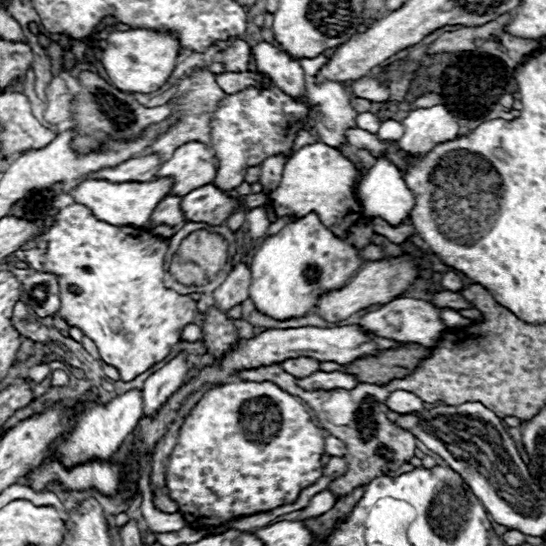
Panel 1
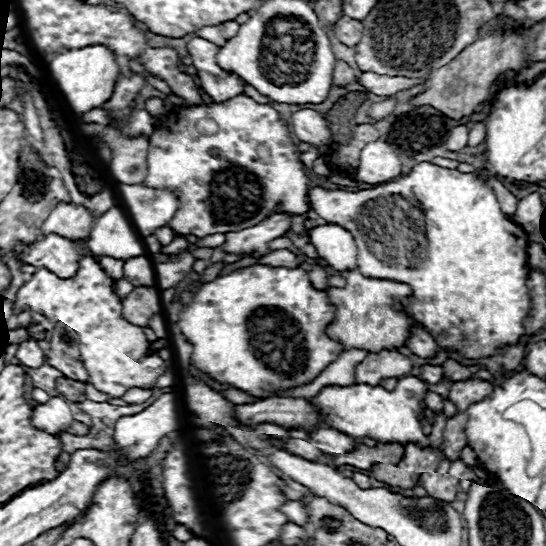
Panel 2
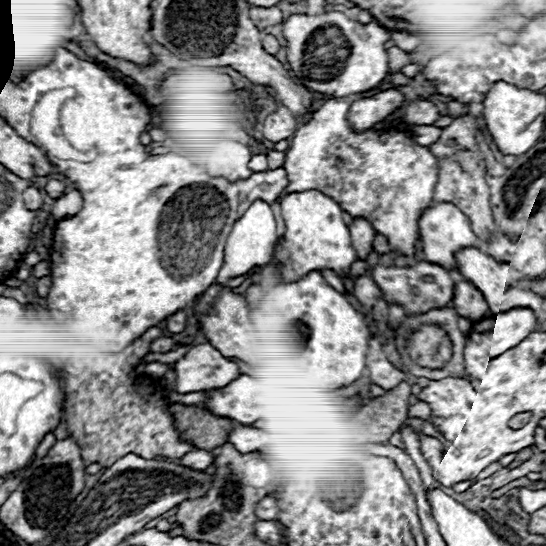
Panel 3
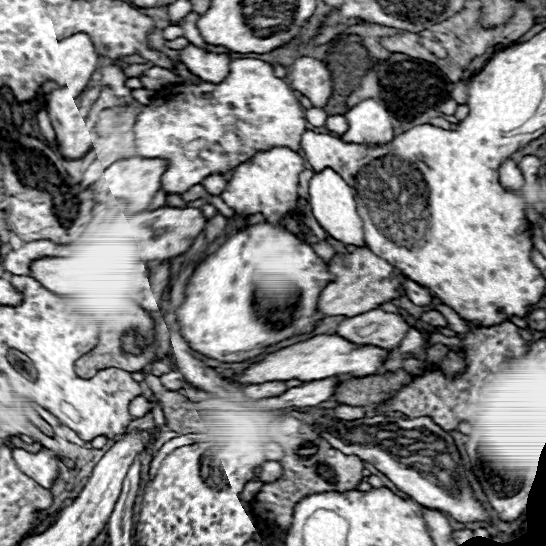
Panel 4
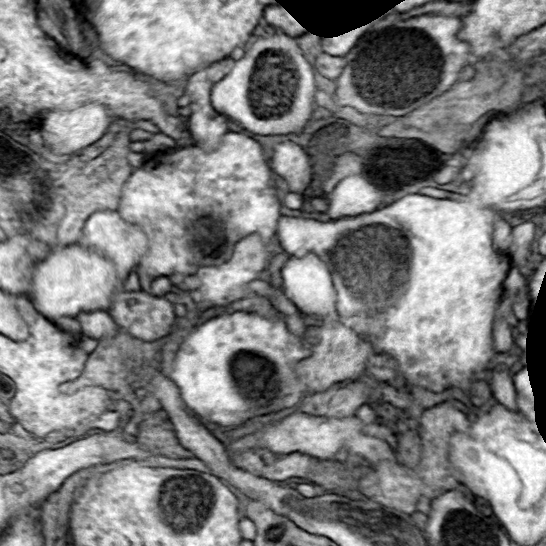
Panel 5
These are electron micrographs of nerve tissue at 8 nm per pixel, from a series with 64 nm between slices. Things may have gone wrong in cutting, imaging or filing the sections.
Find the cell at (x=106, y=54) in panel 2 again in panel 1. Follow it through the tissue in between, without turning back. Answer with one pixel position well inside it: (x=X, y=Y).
(x=139, y=60)

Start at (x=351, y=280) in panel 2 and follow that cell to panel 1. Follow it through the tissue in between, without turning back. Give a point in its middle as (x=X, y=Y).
(x=379, y=282)

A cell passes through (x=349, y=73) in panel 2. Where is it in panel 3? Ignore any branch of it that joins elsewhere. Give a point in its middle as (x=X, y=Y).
(x=270, y=44)

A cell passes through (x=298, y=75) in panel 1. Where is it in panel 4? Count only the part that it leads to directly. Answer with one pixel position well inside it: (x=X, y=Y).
(x=211, y=68)

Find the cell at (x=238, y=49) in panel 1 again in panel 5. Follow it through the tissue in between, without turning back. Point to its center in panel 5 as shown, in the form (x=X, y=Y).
(x=159, y=143)

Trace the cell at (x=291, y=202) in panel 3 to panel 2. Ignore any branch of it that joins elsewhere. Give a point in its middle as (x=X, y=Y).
(x=254, y=239)

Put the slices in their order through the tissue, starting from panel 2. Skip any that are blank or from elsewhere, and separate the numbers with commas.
2, 5, 4, 3, 1

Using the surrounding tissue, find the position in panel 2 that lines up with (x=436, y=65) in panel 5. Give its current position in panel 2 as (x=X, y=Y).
(x=454, y=21)

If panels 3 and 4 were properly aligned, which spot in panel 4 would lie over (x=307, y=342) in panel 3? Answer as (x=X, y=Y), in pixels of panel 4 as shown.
(x=257, y=304)

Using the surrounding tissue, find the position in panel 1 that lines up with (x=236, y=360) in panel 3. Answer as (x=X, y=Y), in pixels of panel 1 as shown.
(x=367, y=310)

